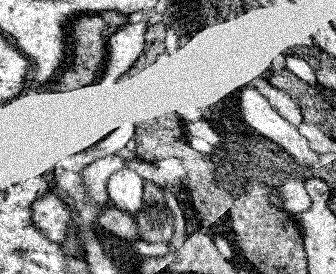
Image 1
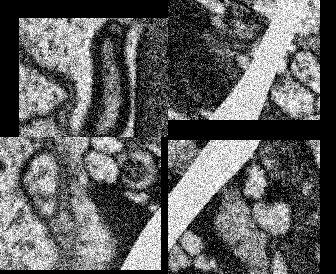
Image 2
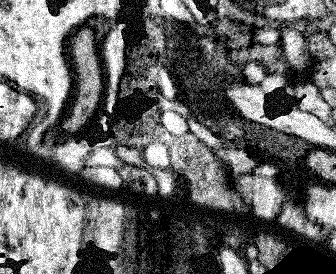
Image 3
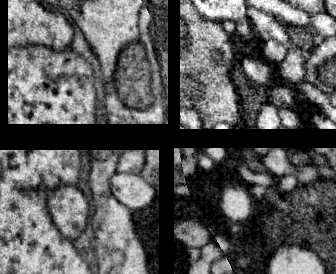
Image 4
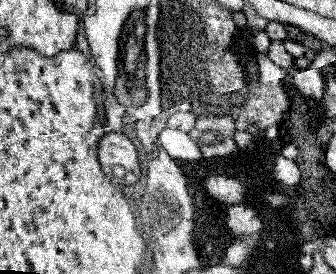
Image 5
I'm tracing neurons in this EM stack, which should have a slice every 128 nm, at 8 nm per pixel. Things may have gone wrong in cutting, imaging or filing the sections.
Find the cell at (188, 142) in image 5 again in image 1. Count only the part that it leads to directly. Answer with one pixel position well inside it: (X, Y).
(124, 187)

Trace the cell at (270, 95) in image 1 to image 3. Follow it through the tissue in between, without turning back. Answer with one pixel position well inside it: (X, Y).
(253, 72)

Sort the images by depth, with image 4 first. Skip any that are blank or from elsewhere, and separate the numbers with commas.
4, 5, 2, 3, 1

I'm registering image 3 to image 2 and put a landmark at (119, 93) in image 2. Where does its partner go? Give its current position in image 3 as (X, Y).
(106, 85)

